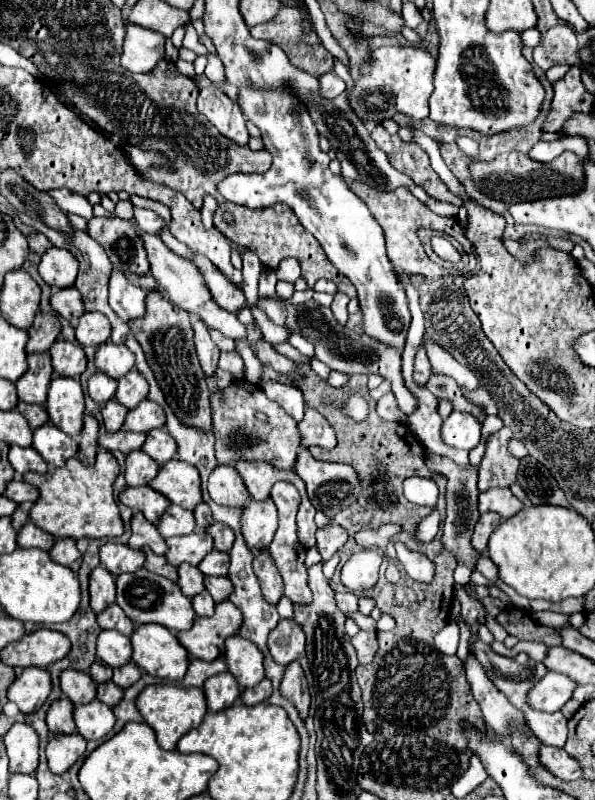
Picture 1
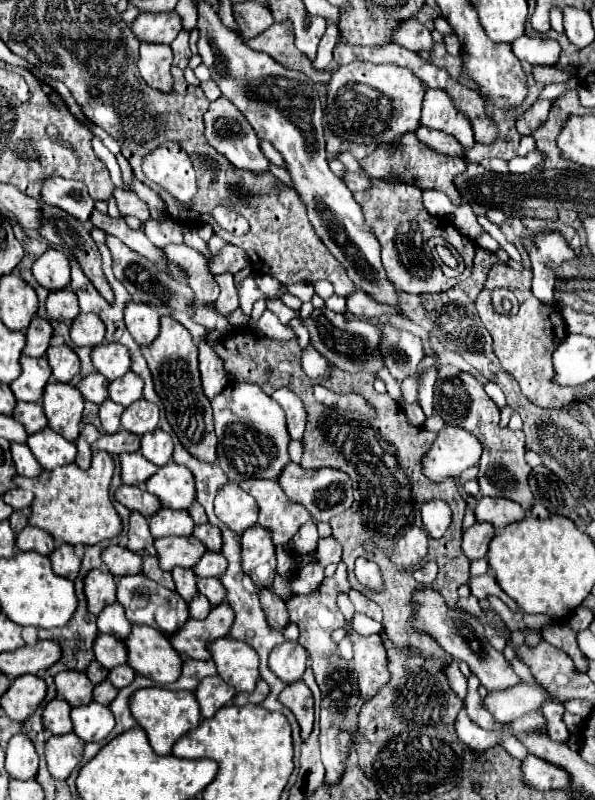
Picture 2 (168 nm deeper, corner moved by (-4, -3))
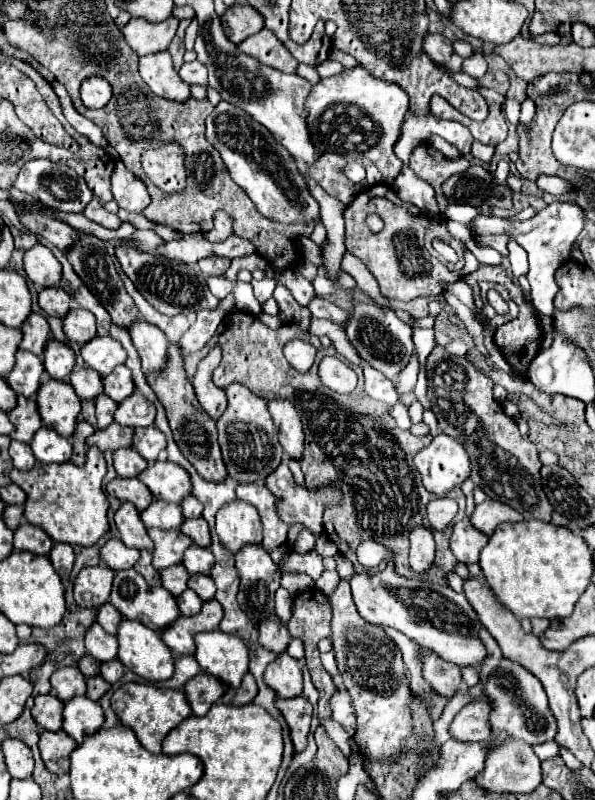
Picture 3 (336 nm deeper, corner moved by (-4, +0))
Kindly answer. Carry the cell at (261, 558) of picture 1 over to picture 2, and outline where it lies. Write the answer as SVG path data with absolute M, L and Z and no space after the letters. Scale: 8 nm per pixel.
M263 587L259 591L259 599L261 599L261 605L265 607L265 613L267 613L267 619L269 619L269 625L277 631L281 631L285 627L285 623L289 623L289 615L287 615L287 607L285 607L285 601L275 595L269 587Z

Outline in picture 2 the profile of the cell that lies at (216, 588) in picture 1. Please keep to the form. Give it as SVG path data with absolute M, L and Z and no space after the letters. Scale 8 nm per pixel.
M199 579L197 587L199 587L199 593L203 593L213 607L225 601L225 587L219 579Z

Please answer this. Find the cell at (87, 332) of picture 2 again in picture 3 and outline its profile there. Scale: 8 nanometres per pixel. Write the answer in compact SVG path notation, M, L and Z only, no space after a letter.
M71 308L67 312L67 316L63 318L63 332L65 332L67 340L77 342L77 344L85 344L97 336L95 316L83 308Z

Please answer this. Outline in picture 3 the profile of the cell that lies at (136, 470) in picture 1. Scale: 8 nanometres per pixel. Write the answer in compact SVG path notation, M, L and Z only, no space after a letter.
M119 448L113 452L113 466L121 478L135 478L147 468L147 460L133 448Z

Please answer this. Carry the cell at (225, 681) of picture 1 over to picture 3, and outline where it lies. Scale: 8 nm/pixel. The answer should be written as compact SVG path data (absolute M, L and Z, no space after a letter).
M197 674L185 684L183 692L187 696L193 716L205 716L213 702L217 702L223 696L225 684L221 684L217 678L209 674Z

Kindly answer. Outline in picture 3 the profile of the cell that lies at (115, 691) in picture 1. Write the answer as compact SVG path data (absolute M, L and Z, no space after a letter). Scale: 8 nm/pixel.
M99 674L93 676L93 678L87 678L85 682L87 682L87 692L85 692L85 696L89 696L91 700L99 700L99 698L109 690L109 686L111 686L111 684L107 684Z

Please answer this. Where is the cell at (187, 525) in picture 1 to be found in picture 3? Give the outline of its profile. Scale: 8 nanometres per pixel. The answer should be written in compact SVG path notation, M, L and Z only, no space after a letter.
M153 500L149 508L141 512L141 520L147 528L163 528L163 530L177 530L181 526L181 506L169 504L161 500Z

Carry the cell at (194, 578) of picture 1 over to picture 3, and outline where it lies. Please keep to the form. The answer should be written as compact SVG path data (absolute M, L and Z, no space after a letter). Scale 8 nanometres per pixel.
M183 564L169 566L169 568L161 570L159 574L161 574L161 586L167 588L173 596L179 596L183 590L187 590L187 578L189 578L189 572L185 570Z

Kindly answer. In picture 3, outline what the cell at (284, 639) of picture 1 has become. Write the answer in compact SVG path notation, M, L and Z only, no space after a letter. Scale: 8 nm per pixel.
M287 652L277 656L265 670L265 684L275 692L277 698L295 698L301 696L303 678L301 664L293 660Z

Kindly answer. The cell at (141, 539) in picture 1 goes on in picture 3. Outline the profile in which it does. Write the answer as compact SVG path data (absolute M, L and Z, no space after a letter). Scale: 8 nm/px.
M125 502L117 512L115 512L115 524L119 530L119 538L123 540L123 544L131 546L131 548L145 548L145 550L153 550L153 542L147 536L147 530L139 518L137 508L133 508L133 504Z

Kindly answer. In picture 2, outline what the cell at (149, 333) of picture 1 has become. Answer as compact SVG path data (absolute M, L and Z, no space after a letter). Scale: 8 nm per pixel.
M161 317L161 329L159 335L149 345L141 345L141 353L147 359L147 365L153 373L155 391L161 397L167 421L173 427L179 441L193 453L197 459L213 463L215 461L215 431L213 431L213 417L211 417L211 405L207 395L203 393L201 385L201 373L199 373L199 361L197 361L197 345L191 337L191 333L173 317Z

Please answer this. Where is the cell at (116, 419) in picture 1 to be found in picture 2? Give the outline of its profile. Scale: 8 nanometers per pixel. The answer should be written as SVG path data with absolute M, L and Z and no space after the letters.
M107 401L105 405L99 407L99 417L101 417L101 425L105 429L105 433L115 433L121 429L121 415L123 415L123 407L113 403L113 401Z

